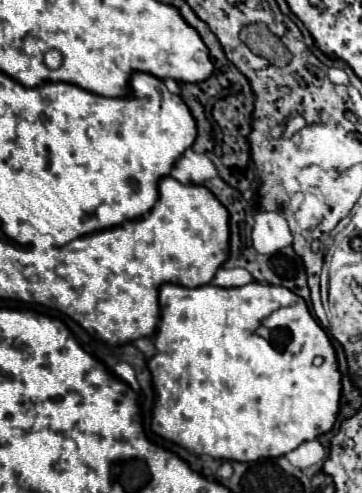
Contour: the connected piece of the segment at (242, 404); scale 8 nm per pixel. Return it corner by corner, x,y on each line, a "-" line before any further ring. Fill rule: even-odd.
258,281
232,289
214,285
188,289
166,283
160,289
160,309
162,321
152,337
158,353
148,361
156,389
152,417
152,431
156,435
182,445
196,455
230,461
258,461
282,457
300,443
332,431
340,413
342,375
330,337
314,321
300,295
286,287
-
258,327
270,329
270,337
264,339
256,335
-
320,351
324,365
316,367
314,357
318,357

